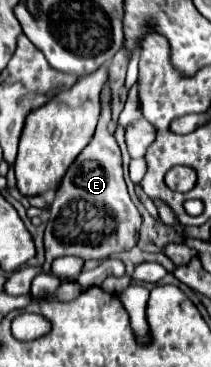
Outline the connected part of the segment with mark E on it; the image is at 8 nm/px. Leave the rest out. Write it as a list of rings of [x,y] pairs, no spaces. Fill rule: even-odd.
[[[109,88],[103,90],[101,102],[103,102],[103,110],[101,110],[97,130],[91,142],[79,154],[79,158],[75,158],[75,162],[69,166],[67,174],[63,176],[63,182],[59,184],[55,192],[55,200],[51,204],[51,216],[45,228],[45,270],[49,270],[51,262],[61,256],[77,256],[83,260],[107,258],[115,252],[131,250],[137,244],[141,216],[127,194],[123,168],[121,168],[121,152],[109,130],[109,124],[111,124]],[[77,206],[89,206],[89,208],[83,208],[83,210],[89,210],[85,212],[87,218],[81,216],[81,220],[77,220],[79,218]],[[83,222],[115,222],[115,230],[111,230],[109,234],[103,234],[101,242],[97,246],[91,246],[83,238]]]

